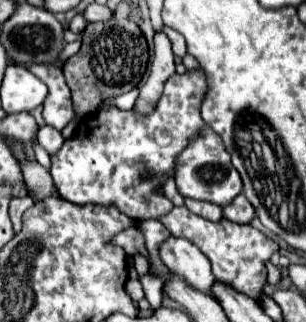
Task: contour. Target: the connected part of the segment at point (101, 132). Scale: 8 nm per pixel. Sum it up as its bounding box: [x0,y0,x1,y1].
[50,71,206,221]

